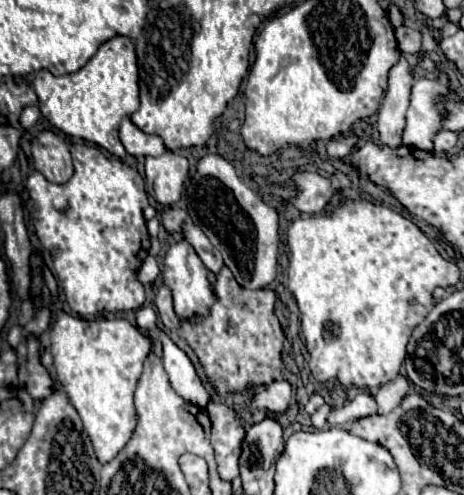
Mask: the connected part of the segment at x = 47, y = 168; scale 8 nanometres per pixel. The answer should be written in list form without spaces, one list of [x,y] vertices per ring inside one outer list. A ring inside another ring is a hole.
[[[39,131],[31,141],[33,165],[51,183],[67,183],[73,175],[73,163],[67,139],[55,131]]]

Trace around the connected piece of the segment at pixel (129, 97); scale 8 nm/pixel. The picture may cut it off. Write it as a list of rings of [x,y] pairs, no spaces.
[[[117,35],[105,41],[87,65],[75,73],[55,77],[41,69],[32,81],[32,88],[39,97],[41,115],[69,137],[97,143],[99,147],[125,160],[127,153],[117,137],[121,119],[139,107],[139,71],[135,45],[129,37]]]

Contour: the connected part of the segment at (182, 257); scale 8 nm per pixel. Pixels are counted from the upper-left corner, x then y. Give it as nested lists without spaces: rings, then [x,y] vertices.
[[[179,241],[173,243],[167,249],[165,255],[165,271],[163,271],[163,281],[169,285],[169,289],[173,291],[173,301],[175,301],[175,313],[183,319],[189,319],[193,315],[205,315],[213,303],[213,291],[211,291],[211,283],[209,283],[209,271],[207,267],[201,263],[199,255],[193,251],[193,247],[189,247],[187,241]]]

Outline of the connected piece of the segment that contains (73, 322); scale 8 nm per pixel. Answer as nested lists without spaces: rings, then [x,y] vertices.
[[[59,311],[55,321],[49,327],[49,351],[53,355],[53,365],[57,371],[59,387],[65,391],[69,403],[77,409],[87,435],[95,447],[97,459],[101,463],[111,461],[131,439],[133,429],[137,425],[137,415],[133,407],[133,391],[143,371],[143,361],[151,351],[151,341],[125,317],[121,319],[79,319]]]

